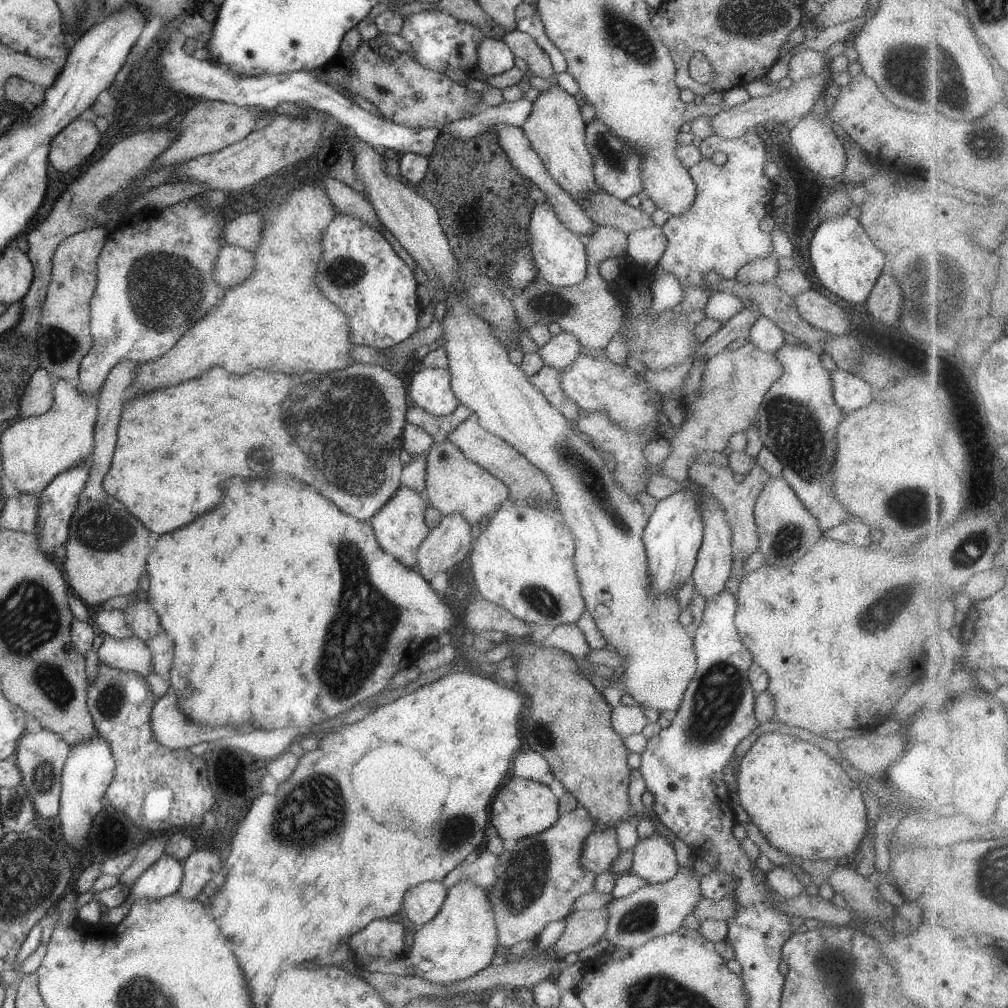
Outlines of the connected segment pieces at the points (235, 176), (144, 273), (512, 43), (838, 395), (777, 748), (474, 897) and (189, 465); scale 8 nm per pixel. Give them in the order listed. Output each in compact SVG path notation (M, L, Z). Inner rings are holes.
M301 103L296 105L303 109L305 117L292 117L276 112L269 125L252 131L246 138L215 153L200 155L175 166L175 182L201 182L211 186L212 190L234 191L264 182L264 179L278 170L308 160L314 154L316 142L322 138L327 113L313 107L304 107Z
M193 198L162 210L142 210L109 231L97 258L97 287L90 301L93 343L81 360L75 381L80 392L96 395L112 367L124 359L141 364L160 358L221 301L228 289L218 284L214 266L224 246L221 244L224 224L222 208L216 210L203 199Z
M514 30L506 33L502 42L506 43L514 56L528 65L529 72L553 81L556 73L550 63L548 54L536 43L528 33Z
M837 369L831 372L831 381L834 400L844 416L872 402L872 388L860 376Z
M782 730L774 731L771 733L760 734L760 736L754 741L751 748L743 756L742 760L738 762L737 766L737 795L744 808L748 820L756 824L762 832L763 836L768 839L768 842L772 846L776 846L780 851L789 854L791 856L798 857L799 860L809 858L810 860L817 860L819 862L825 862L836 858L840 863L846 864L846 862L852 859L858 851L861 840L865 835L867 829L866 820L866 805L864 805L864 794L860 790L860 786L855 783L842 768L838 762L834 762L826 752L816 745L814 741L803 741L798 738L794 731Z
M461 880L447 892L440 912L414 934L414 945L405 956L416 963L415 974L430 983L449 985L465 981L484 970L498 955L497 924L488 890Z
M354 363L346 369L328 371L326 374L312 374L307 372L302 376L286 376L274 371L256 370L242 376L228 374L228 371L220 366L214 366L204 372L204 376L188 379L176 385L156 389L138 397L126 399L121 419L117 430L117 443L112 457L111 467L108 469L103 480L104 490L119 500L124 506L148 529L154 537L172 532L192 520L196 516L208 512L222 500L222 480L228 480L232 476L242 476L242 478L264 478L266 476L266 462L270 462L268 474L278 474L278 472L288 472L294 478L300 478L302 482L314 486L322 496L332 500L342 512L350 514L361 521L368 521L380 508L392 498L392 495L401 485L401 470L403 469L400 452L403 449L403 430L406 421L406 388L404 382L396 373L380 366L369 365L368 363ZM314 424L320 424L320 432L316 432Z

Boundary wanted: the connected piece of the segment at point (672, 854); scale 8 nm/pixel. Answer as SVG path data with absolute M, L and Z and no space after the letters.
M657 833L648 839L639 839L630 872L650 885L667 883L679 873L676 852L672 845Z

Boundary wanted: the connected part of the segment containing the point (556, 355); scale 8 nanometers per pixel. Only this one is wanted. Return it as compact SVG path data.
M562 331L558 335L552 335L551 339L539 348L538 354L546 366L567 371L581 355L580 349L581 344L576 336Z

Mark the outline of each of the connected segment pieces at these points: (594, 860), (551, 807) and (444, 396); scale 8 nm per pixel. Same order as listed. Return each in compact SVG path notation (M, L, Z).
M614 827L603 831L592 831L583 842L582 867L597 875L602 874L610 870L610 867L616 862L619 851L617 832Z
M516 779L512 785L498 790L489 810L489 822L502 840L520 840L541 833L550 828L559 816L559 800L552 790L532 779Z
M424 367L412 380L408 394L415 406L434 416L446 416L460 403L451 387L450 371L442 367Z

